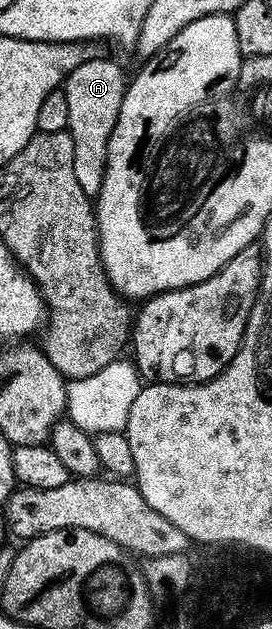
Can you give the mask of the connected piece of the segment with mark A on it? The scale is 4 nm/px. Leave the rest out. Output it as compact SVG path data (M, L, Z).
M94 57L66 75L62 88L67 96L68 129L72 139L72 163L76 179L89 198L95 198L103 183L108 139L119 118L120 103L126 93L126 74L110 57Z

